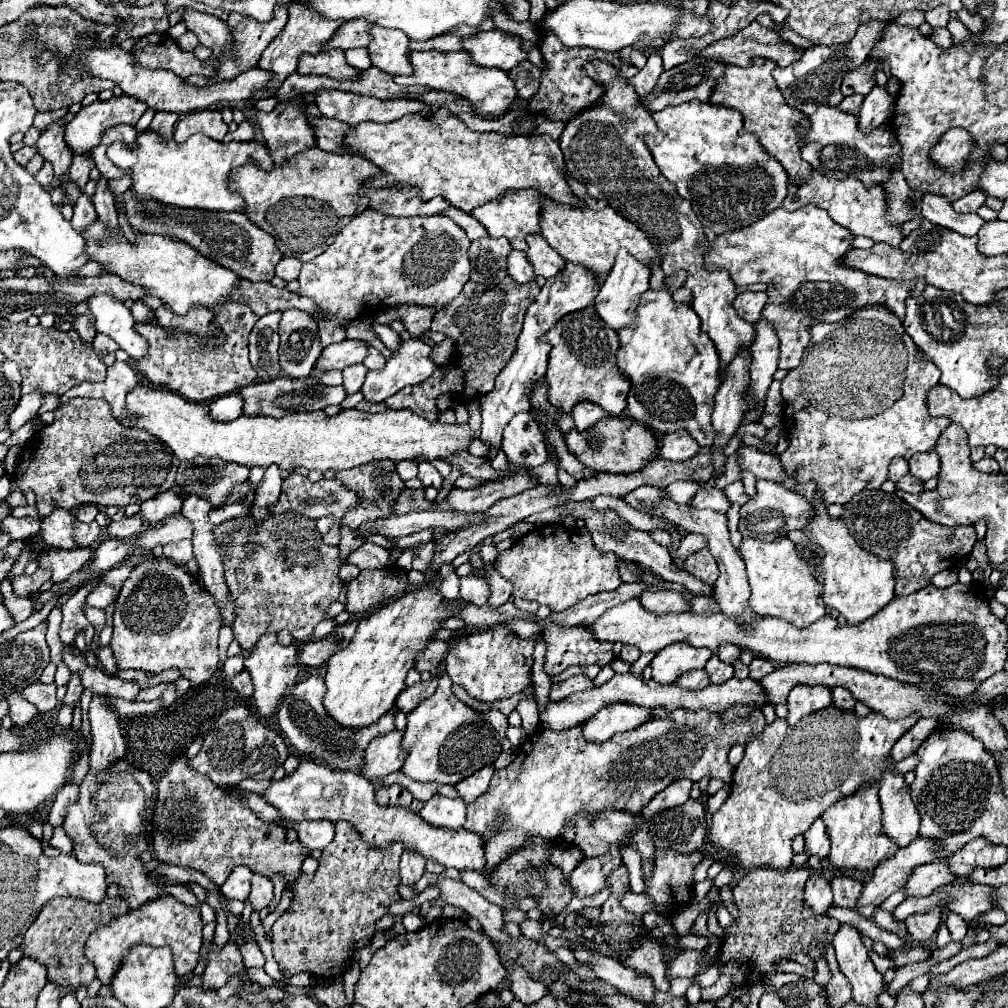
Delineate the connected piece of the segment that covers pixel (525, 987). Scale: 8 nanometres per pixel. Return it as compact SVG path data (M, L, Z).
M513 964L513 972L511 972L511 992L515 994L515 998L519 1002L523 1002L525 1006L529 1006L529 1004L539 1002L545 996L547 986L543 982L531 980L523 968L517 968L517 964Z

